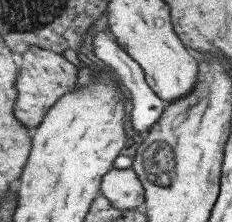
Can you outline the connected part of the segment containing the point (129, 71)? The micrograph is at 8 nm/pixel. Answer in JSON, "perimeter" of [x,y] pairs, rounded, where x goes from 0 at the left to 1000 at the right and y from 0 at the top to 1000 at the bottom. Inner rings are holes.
{"perimeter":[[[431,140],[405,153],[401,189],[405,243],[418,266],[448,275],[457,293],[496,315],[526,378],[552,401],[569,441],[565,550],[573,581],[591,604],[608,595],[642,595],[647,577],[681,550],[703,523],[703,500],[720,495],[728,464],[707,455],[664,405],[642,387],[629,360],[629,324],[556,252],[552,234],[513,198],[509,180],[487,180],[470,162],[470,140]]]}

